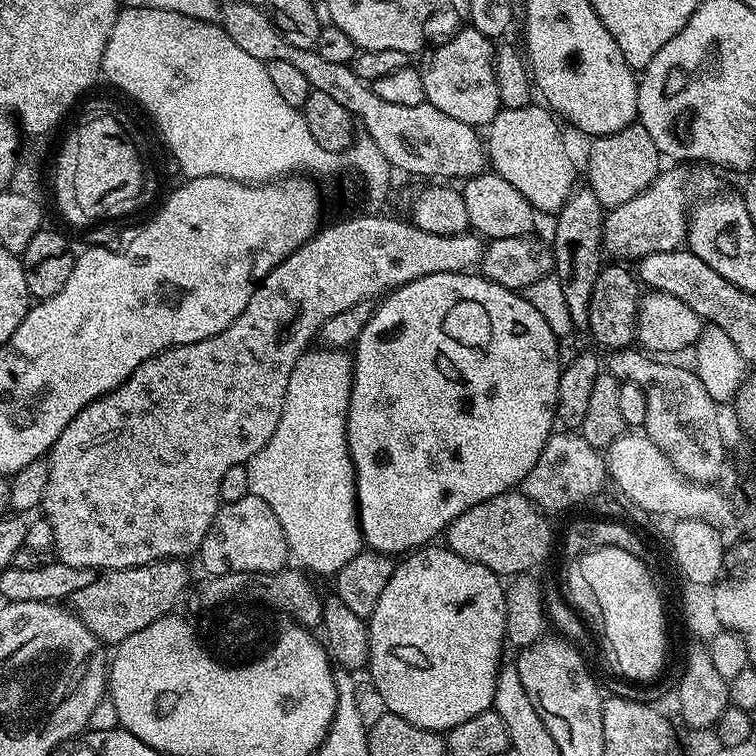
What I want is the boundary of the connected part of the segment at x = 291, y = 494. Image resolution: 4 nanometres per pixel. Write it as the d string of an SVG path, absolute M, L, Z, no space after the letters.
M333 347L318 348L317 352L305 352L294 366L286 386L286 398L282 402L282 418L278 418L278 426L270 442L266 442L266 446L252 456L246 467L250 478L248 491L262 498L262 502L274 510L274 518L278 518L282 534L286 534L289 553L295 559L297 556L309 573L331 577L362 550L356 471L348 454L346 438L348 402L352 393L352 356Z

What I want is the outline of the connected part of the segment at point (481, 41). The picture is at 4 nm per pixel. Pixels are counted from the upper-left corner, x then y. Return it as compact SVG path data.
M464 26L459 32L449 36L444 43L435 45L427 56L428 61L419 65L425 101L442 110L442 114L458 118L458 122L473 126L491 124L502 107L492 65L493 41L483 36L476 28Z

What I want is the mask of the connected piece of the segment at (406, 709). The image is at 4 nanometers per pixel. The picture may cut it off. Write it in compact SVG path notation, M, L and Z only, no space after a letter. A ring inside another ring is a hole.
M425 546L403 557L404 561L397 563L392 570L390 582L386 582L386 588L378 598L378 604L374 606L371 616L367 617L368 641L370 642L370 654L368 655L368 668L372 672L372 680L376 683L376 692L384 699L383 707L395 716L406 718L419 728L428 728L431 732L443 733L449 728L458 726L458 722L466 722L466 718L474 718L474 714L482 714L492 708L492 699L496 689L496 676L502 667L500 651L506 648L504 627L506 626L506 614L508 613L508 601L506 588L501 577L491 572L486 566L478 562L470 562L458 554L451 552L446 546Z

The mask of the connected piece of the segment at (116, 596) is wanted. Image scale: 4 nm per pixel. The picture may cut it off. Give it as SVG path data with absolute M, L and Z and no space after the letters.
M177 558L101 571L90 586L82 586L82 590L73 593L70 607L90 634L97 636L105 645L115 646L175 609L172 607L179 602L184 587L185 592L189 587L188 568L184 564L187 563Z

